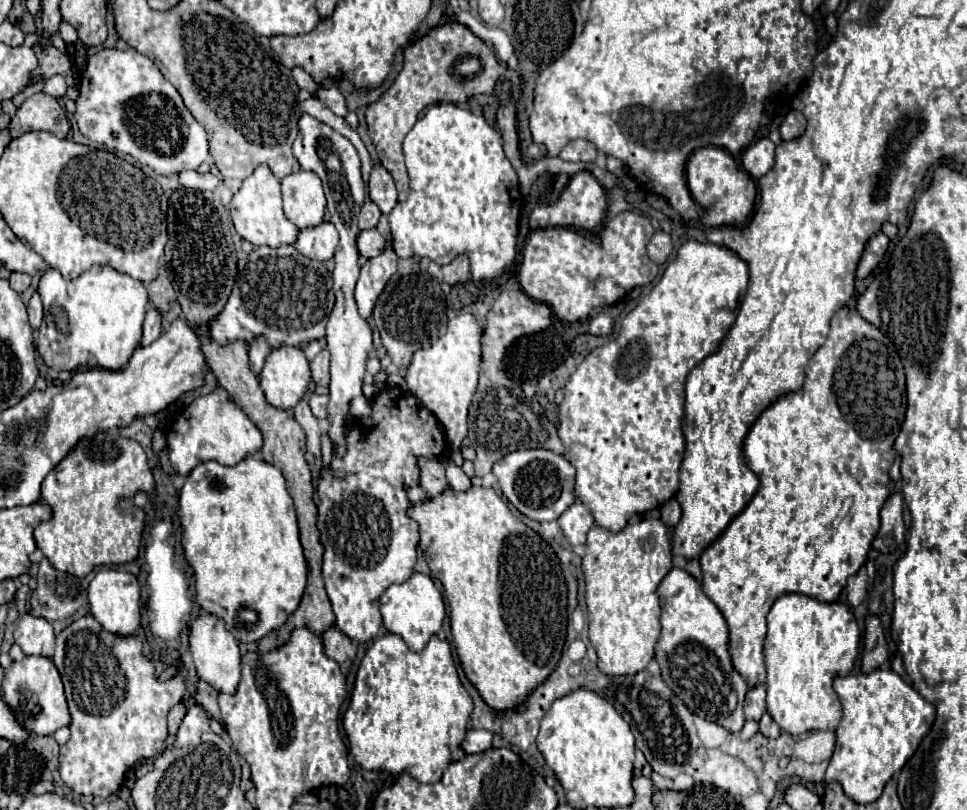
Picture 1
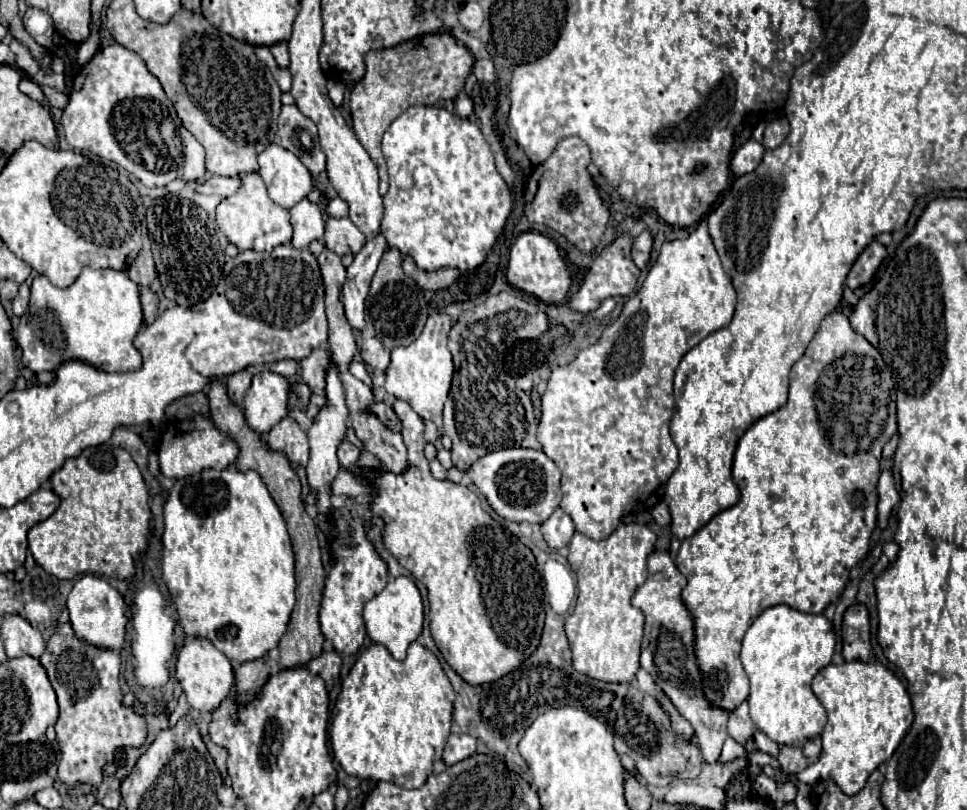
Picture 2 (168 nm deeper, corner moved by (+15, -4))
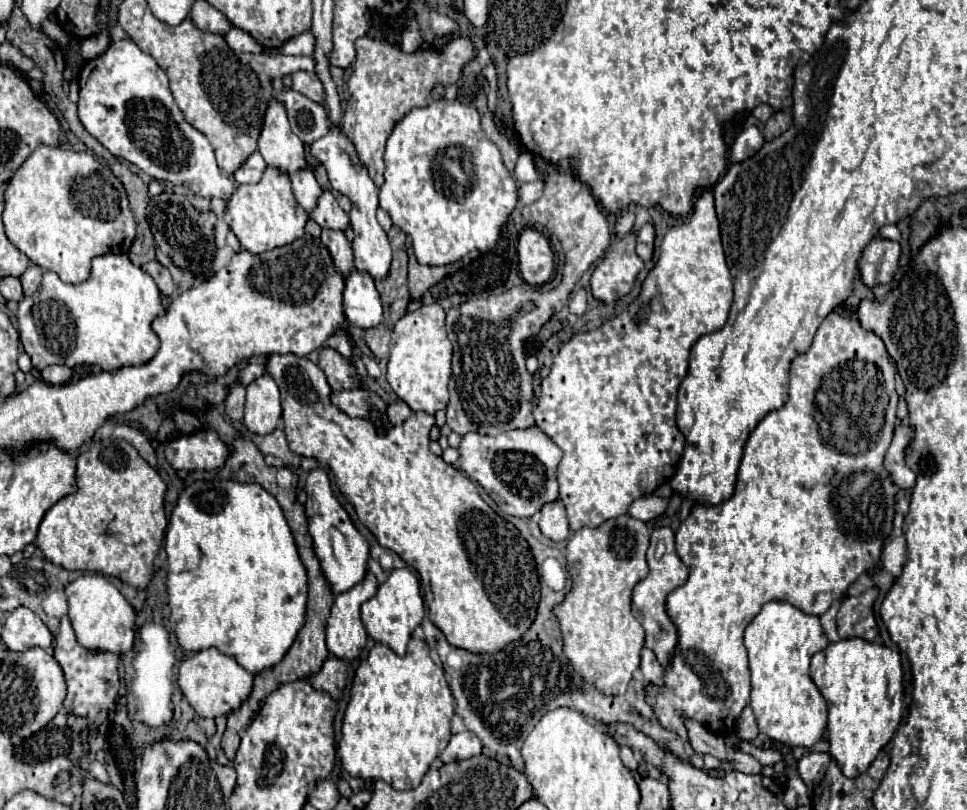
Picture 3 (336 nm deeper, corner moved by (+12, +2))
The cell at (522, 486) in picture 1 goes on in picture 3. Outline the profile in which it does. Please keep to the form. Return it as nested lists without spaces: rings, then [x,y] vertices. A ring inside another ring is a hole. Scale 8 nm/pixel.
[[[536,424],[496,436],[468,432],[462,436],[458,452],[462,472],[476,480],[494,498],[498,508],[510,516],[530,518],[544,504],[558,500],[556,466],[562,460],[562,450]]]

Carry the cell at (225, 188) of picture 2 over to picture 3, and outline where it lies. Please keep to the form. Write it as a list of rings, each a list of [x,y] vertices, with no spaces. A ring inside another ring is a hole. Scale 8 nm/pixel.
[[[254,152],[244,164],[242,164],[242,168],[234,174],[234,180],[238,182],[238,184],[252,184],[252,182],[258,182],[260,178],[262,178],[262,172],[266,170],[266,162],[264,162],[264,158],[258,154],[258,152]]]

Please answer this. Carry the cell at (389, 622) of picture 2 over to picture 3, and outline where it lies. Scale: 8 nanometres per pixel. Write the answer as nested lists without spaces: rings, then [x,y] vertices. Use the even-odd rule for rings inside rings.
[[[408,568],[392,570],[388,580],[378,586],[376,594],[362,604],[362,622],[368,636],[372,636],[376,642],[386,644],[400,656],[406,654],[406,644],[414,628],[422,622],[422,616],[424,616],[424,600],[420,594],[420,582]]]

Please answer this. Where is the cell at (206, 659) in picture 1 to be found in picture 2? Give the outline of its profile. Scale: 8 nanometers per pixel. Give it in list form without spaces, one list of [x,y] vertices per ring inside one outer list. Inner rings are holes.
[[[187,638],[185,640],[183,648],[177,654],[175,676],[177,676],[183,692],[187,694],[189,704],[195,710],[205,710],[205,712],[215,710],[231,694],[231,686],[233,686],[233,666],[231,666],[229,658],[223,652],[219,652],[205,638]]]

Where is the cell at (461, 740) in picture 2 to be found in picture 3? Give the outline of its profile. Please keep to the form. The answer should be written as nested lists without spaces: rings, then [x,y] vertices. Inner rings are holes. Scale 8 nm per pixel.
[[[460,732],[460,734],[454,734],[446,746],[446,750],[440,754],[440,760],[444,764],[450,764],[450,762],[460,762],[460,760],[468,760],[472,756],[478,756],[482,752],[482,744],[480,740],[476,738],[476,734],[472,732]]]

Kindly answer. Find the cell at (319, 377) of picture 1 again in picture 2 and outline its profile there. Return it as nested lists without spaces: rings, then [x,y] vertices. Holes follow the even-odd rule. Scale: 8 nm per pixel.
[[[313,350],[305,360],[301,360],[301,382],[305,382],[313,394],[325,392],[325,368],[329,362],[327,350]]]

